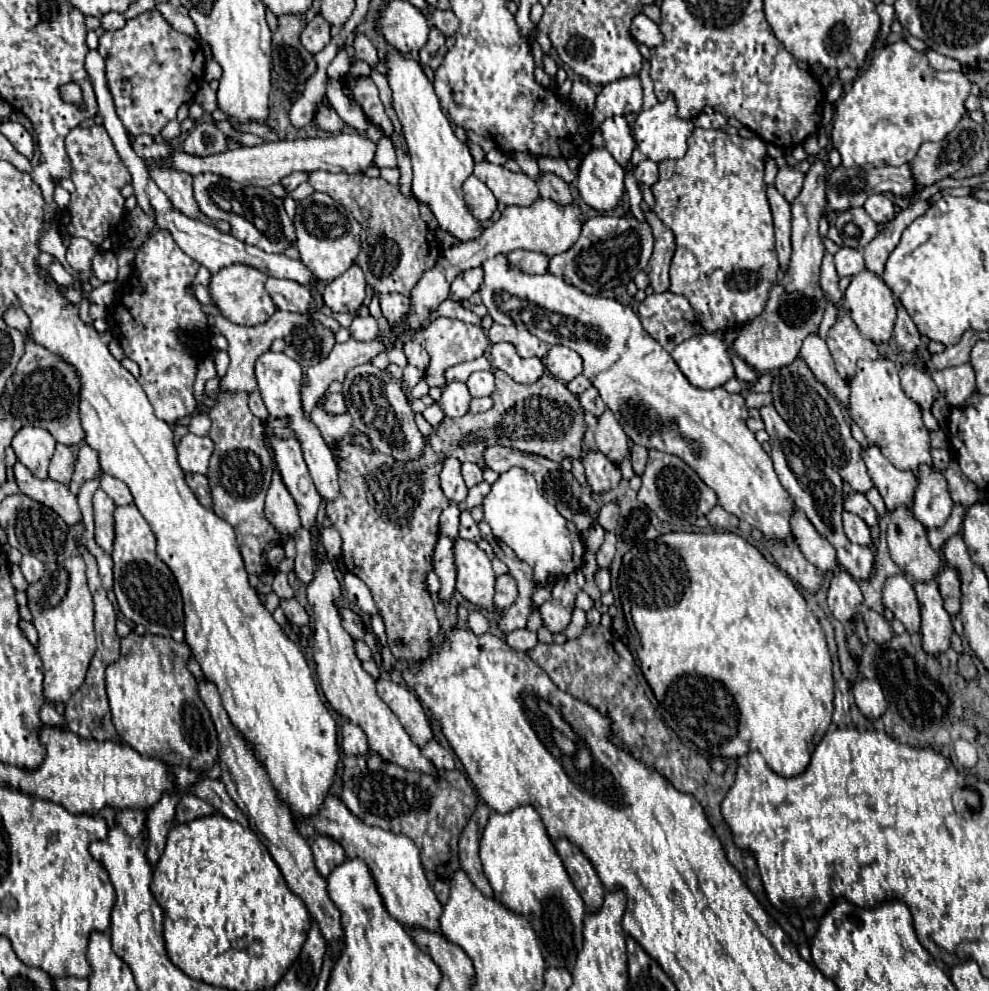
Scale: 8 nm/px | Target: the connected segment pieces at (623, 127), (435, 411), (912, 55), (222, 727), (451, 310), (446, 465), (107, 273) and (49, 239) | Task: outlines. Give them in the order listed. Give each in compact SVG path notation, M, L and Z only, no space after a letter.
M614 115L612 119L606 119L600 125L600 131L604 135L606 141L606 149L610 151L610 155L622 165L626 167L626 163L630 161L630 155L636 147L636 141L632 137L632 131L628 127L628 121L624 115Z
M438 403L430 405L430 407L428 407L428 409L426 409L422 415L424 415L424 419L426 419L426 421L428 421L432 427L436 427L436 425L438 425L438 423L444 419L444 413L440 411L440 405L438 405Z
M906 41L876 49L868 69L854 79L852 89L836 105L830 139L842 157L842 165L866 171L882 165L900 166L912 161L924 141L940 141L956 127L956 123L966 113L964 101L970 95L970 85L972 83L962 71L942 73L932 69L926 55L914 51Z
M202 679L202 681L198 681L198 693L200 693L204 705L208 707L212 721L216 725L216 731L218 731L218 743L220 743L218 745L218 763L222 767L222 783L226 785L228 795L248 815L252 831L256 831L258 839L268 847L272 859L276 859L276 865L284 873L288 887L306 903L310 917L318 921L324 939L332 943L334 953L340 953L340 935L342 935L340 911L336 911L336 905L332 903L332 899L328 895L326 879L316 871L316 867L312 863L312 851L310 851L308 841L304 837L300 837L300 833L296 831L290 809L284 801L280 801L276 789L272 787L268 771L262 765L262 761L258 759L254 745L230 721L226 709L222 707L220 693L218 693L216 685L208 679Z
M452 299L442 301L434 311L430 311L430 317L432 317L432 319L436 319L436 317L462 319L462 321L468 321L468 323L474 323L474 325L480 323L480 317L478 317L478 315L474 315L474 313L470 313L470 311L466 311L466 309L462 309L462 307L460 307L456 301L452 301Z
M448 457L442 463L442 471L440 471L440 485L444 495L454 501L454 503L462 503L466 499L466 483L460 475L460 461L456 457Z
M98 251L92 259L92 271L102 283L116 281L116 273L118 273L116 255L112 251Z
M47 224L44 226L43 231L45 232L41 233L41 240L39 241L40 251L54 255L62 263L66 271L68 271L72 276L78 277L78 273L74 271L66 261L66 248L62 243L58 227L55 224Z

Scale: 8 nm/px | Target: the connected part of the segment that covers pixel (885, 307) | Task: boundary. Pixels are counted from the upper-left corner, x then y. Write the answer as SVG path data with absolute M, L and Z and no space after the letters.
M864 269L858 275L852 277L846 293L846 307L850 311L852 321L856 323L856 327L860 329L860 333L874 341L874 343L888 343L892 333L894 333L894 323L896 323L896 303L894 303L894 295L892 291L886 287L886 283L878 277L872 275L872 271Z

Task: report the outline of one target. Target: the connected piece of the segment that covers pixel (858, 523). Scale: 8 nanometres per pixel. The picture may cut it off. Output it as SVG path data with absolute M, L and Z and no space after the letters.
M844 511L842 519L844 519L844 531L846 531L848 539L852 539L852 543L860 543L860 545L870 545L872 543L870 527L858 515L852 515L852 513Z

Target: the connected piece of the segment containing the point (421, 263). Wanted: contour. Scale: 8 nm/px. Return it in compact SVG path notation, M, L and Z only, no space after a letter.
M310 172L308 183L346 209L352 211L360 223L362 249L356 257L356 265L364 271L368 285L374 293L402 293L410 295L424 271L432 269L440 257L440 247L434 233L422 221L418 213L418 199L400 193L398 185L390 185L382 177L366 177L364 173Z

